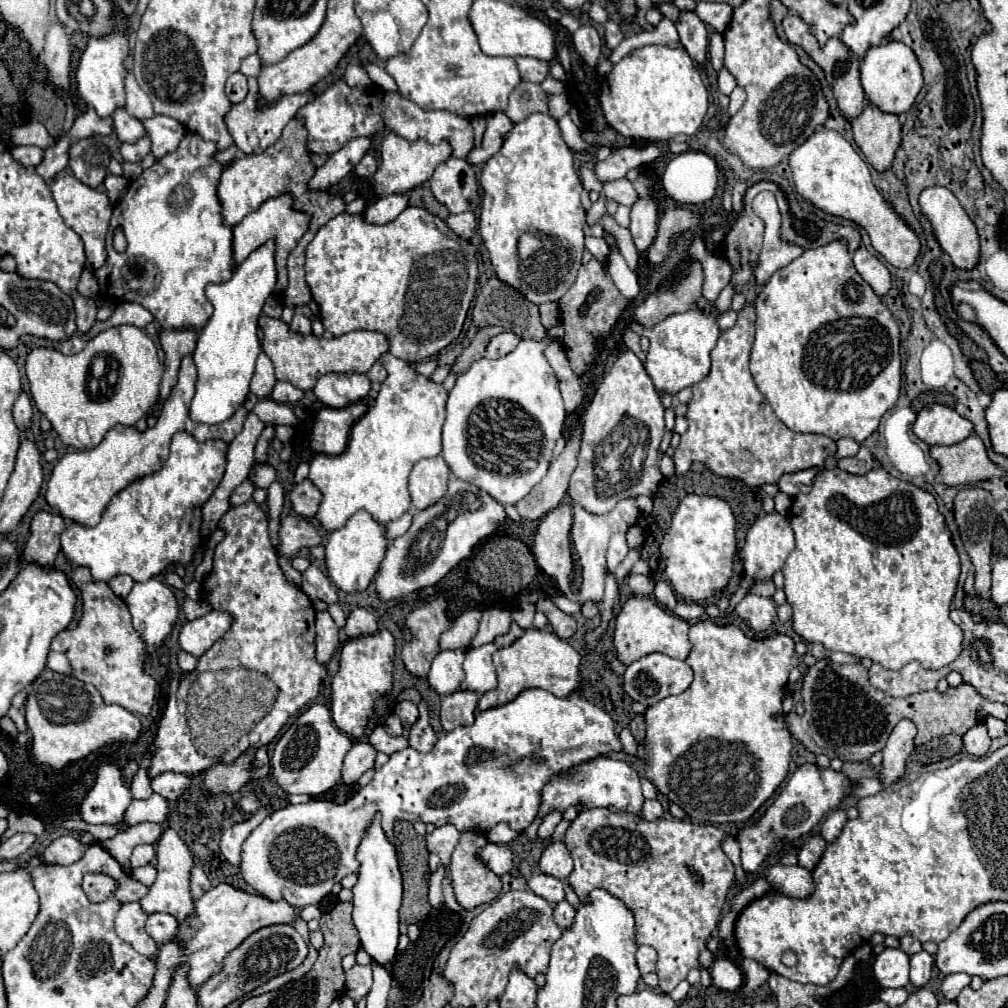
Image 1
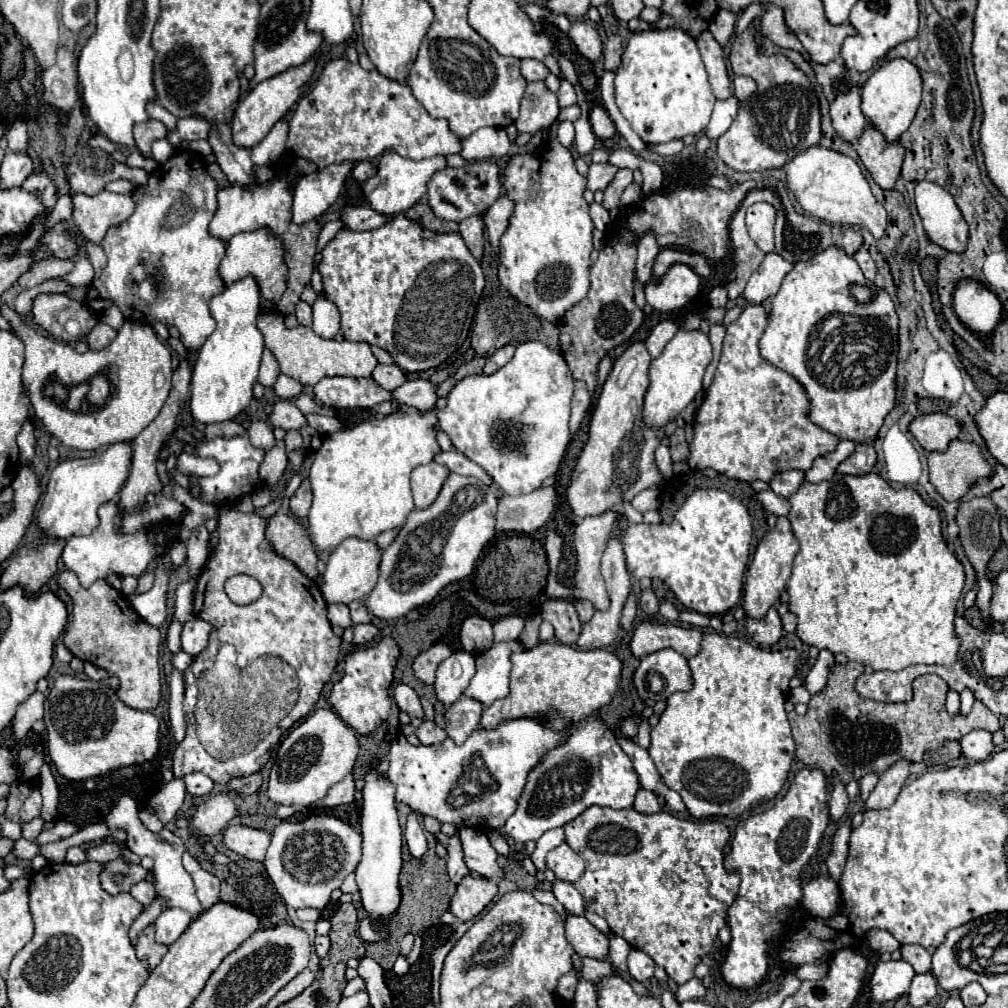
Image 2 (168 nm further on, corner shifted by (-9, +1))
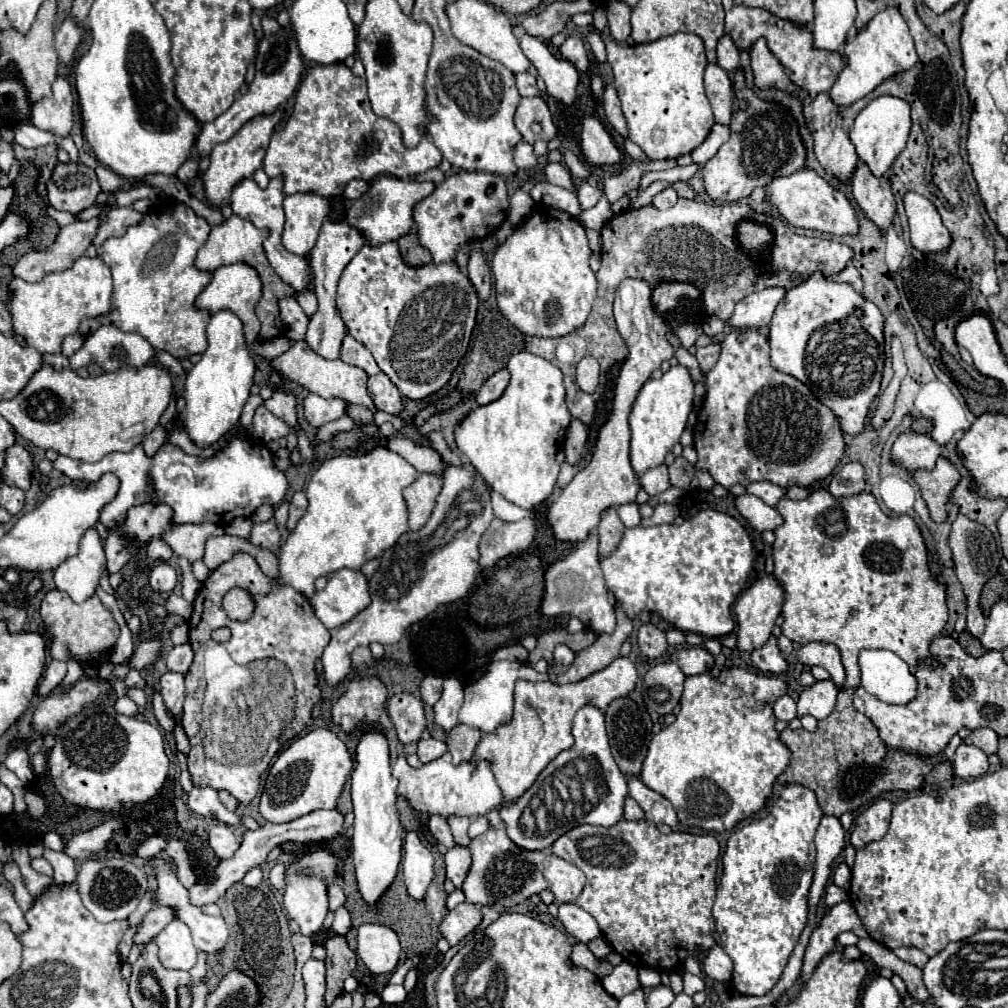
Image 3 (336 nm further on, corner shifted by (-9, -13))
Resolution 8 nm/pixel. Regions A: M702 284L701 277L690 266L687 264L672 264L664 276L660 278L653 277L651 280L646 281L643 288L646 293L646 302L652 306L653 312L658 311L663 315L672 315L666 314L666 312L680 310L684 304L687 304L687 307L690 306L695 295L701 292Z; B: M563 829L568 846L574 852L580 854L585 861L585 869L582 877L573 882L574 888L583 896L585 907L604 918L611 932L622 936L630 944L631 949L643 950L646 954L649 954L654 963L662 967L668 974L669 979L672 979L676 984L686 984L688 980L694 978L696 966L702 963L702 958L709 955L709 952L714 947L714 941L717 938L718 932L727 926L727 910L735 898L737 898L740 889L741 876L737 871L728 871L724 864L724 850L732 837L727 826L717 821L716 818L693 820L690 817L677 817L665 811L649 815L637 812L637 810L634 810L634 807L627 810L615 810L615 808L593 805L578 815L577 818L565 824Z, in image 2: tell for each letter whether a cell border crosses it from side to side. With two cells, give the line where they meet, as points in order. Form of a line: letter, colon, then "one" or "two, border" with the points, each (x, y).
A: one
B: one

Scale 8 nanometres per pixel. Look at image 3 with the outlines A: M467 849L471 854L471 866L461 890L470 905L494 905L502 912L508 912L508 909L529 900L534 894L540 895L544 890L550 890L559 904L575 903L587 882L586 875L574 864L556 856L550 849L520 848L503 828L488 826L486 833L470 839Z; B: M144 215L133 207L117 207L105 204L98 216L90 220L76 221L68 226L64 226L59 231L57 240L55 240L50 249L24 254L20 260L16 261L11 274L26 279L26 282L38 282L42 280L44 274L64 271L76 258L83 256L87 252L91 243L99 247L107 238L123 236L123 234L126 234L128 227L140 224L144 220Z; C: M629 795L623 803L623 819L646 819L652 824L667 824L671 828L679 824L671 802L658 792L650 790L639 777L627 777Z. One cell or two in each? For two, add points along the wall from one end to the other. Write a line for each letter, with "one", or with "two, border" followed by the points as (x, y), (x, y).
A: one
B: two, border (114, 206), (100, 223), (93, 237), (93, 242)
C: two, border (628, 795), (639, 806), (644, 818)

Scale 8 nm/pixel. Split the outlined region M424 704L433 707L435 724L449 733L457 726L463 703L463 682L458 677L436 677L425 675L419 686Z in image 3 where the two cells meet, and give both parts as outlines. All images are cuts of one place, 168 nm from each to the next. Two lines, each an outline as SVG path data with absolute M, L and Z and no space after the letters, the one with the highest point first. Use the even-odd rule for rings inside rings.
M425 675L419 686L423 703L433 707L440 700L440 697L442 697L443 685L444 681L442 677Z
M458 677L443 679L442 697L433 706L435 724L449 733L457 726L458 715L463 703L463 682Z

